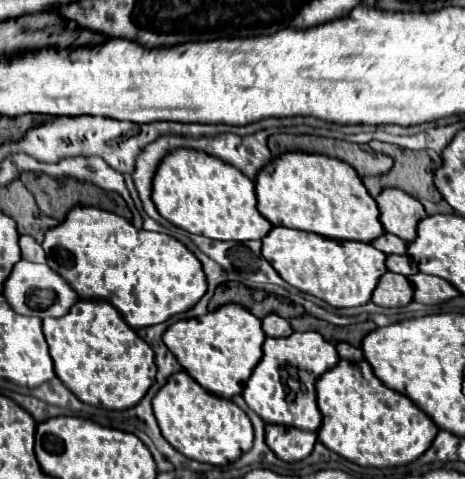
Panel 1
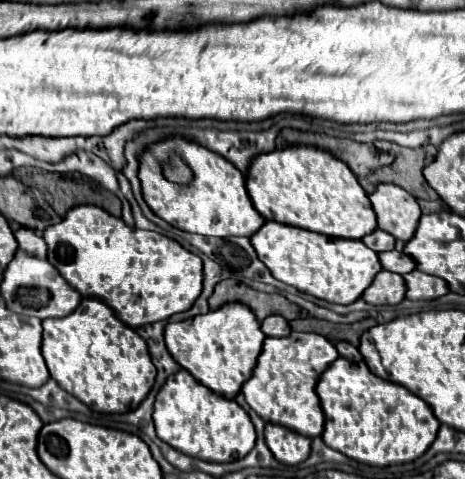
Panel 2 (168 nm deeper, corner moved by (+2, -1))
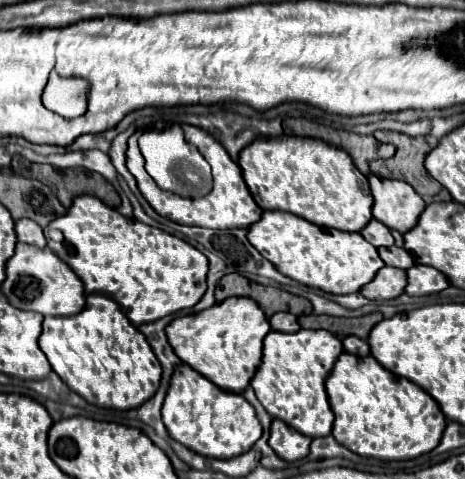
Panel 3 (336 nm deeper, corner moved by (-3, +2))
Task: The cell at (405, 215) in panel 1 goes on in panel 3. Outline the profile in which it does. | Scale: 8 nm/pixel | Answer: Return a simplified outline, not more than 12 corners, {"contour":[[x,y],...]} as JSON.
{"contour":[[369,176],[373,216],[401,234],[425,200],[401,180]]}

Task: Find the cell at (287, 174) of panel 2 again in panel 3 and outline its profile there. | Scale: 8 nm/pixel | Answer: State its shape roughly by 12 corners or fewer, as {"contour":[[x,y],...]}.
{"contour":[[257,138],[239,156],[263,210],[361,232],[367,178],[345,150]]}

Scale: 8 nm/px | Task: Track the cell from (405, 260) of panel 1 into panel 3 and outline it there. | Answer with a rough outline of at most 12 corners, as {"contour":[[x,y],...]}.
{"contour":[[379,248],[387,266],[409,270],[415,264],[405,248]]}

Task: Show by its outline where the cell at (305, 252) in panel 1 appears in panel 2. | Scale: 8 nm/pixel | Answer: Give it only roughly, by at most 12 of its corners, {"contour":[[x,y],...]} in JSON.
{"contour":[[266,221],[250,237],[278,281],[360,299],[378,255],[362,241]]}

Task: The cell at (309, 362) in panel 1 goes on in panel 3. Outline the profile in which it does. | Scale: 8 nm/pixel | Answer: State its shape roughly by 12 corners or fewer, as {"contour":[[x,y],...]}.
{"contour":[[327,330],[265,336],[251,380],[273,416],[327,436],[325,378],[343,354]]}

